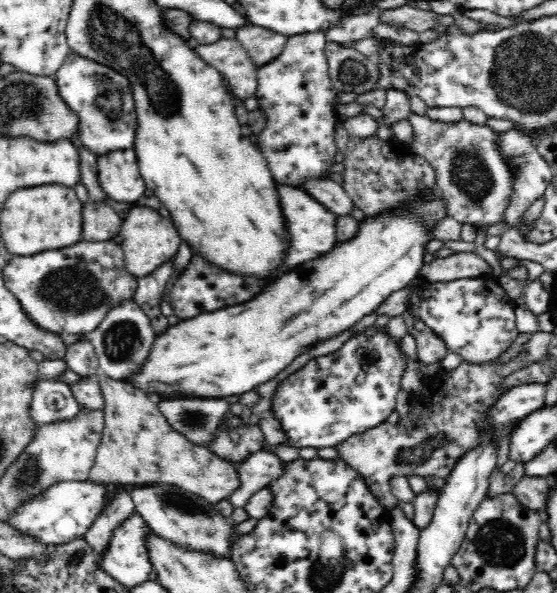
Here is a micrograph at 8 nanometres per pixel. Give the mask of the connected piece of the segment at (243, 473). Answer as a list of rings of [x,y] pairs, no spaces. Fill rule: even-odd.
[[[272,451],[249,454],[233,465],[237,469],[237,490],[233,490],[227,500],[234,507],[245,506],[251,496],[283,474],[283,461]]]

